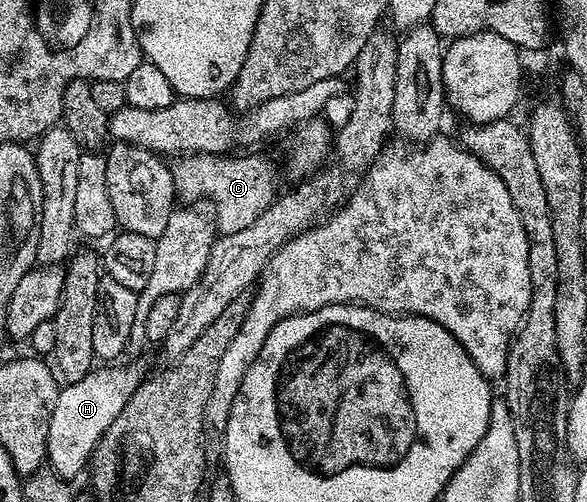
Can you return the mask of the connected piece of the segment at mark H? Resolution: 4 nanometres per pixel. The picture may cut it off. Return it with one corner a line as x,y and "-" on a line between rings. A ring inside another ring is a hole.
100,366
86,374
76,384
65,383
54,402
54,414
50,414
50,430
46,460
52,471
63,478
76,476
85,471
92,459
92,451
102,434
118,418
118,414
130,402
134,390
142,382
142,375
136,368

